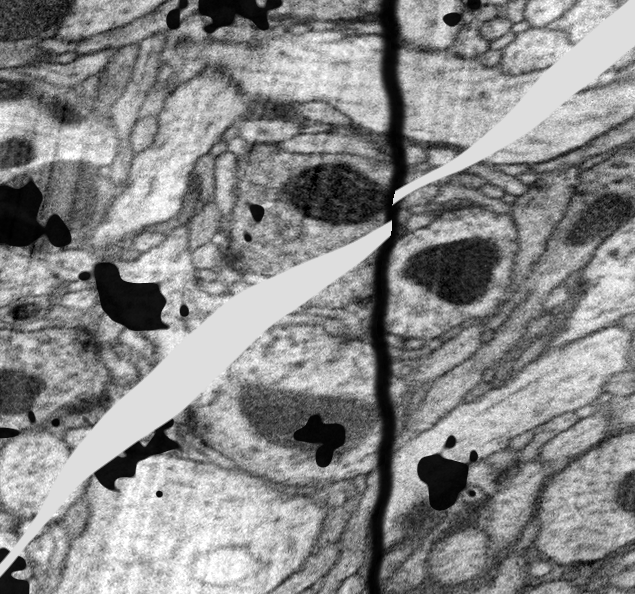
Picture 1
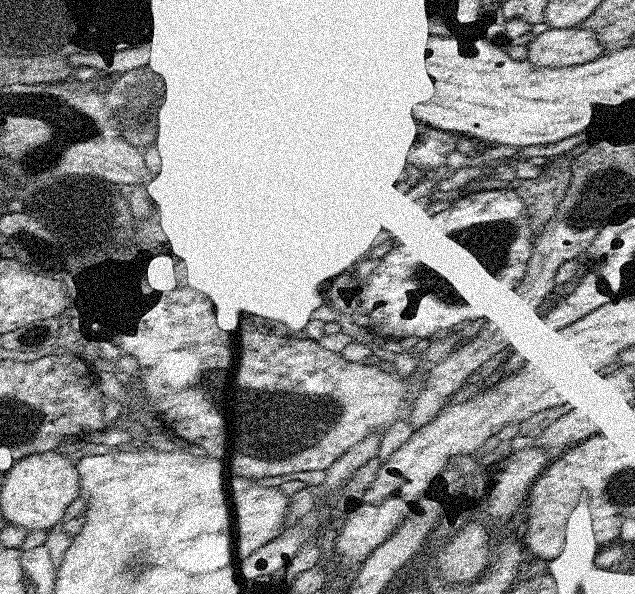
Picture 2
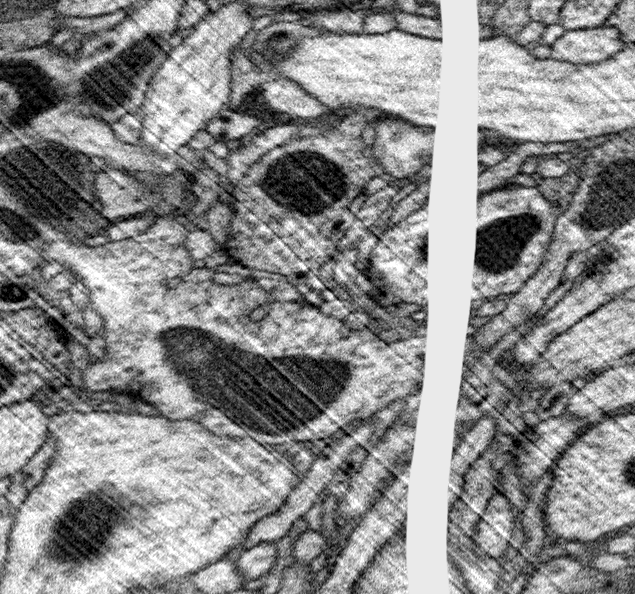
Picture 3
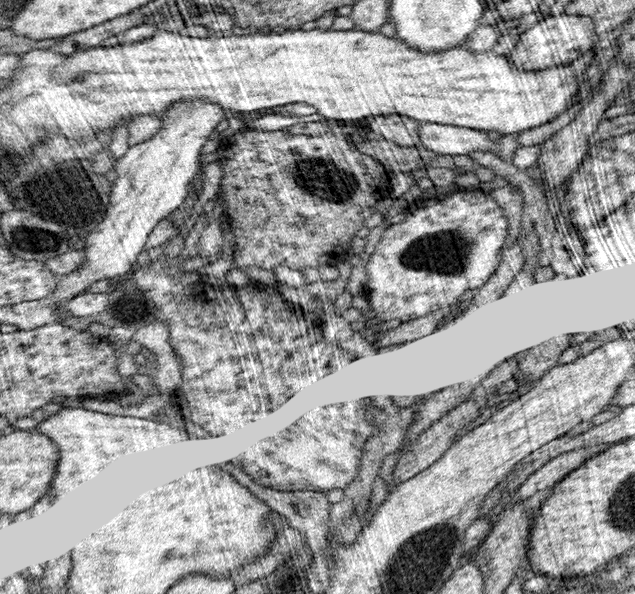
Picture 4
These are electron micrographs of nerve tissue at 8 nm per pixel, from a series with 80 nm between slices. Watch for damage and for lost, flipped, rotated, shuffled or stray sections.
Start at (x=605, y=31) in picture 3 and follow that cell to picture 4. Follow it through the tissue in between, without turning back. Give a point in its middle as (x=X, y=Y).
(x=559, y=40)

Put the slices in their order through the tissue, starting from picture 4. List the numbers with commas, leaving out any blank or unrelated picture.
4, 1, 2, 3

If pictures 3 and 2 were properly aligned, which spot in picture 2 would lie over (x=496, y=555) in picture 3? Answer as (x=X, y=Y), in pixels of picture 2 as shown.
(x=474, y=576)

